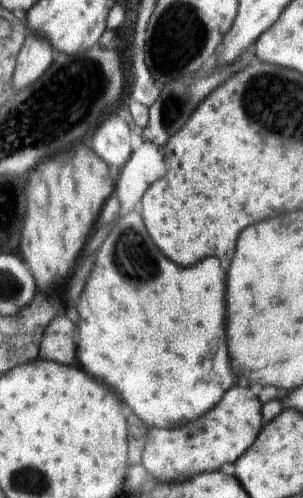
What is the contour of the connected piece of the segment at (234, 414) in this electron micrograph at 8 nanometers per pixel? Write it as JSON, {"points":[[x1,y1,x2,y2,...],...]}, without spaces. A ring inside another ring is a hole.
{"points":[[234,386,216,406,191,423,170,430,149,427,141,463,150,481,182,482,194,474,220,471,226,462,235,463,252,446,263,428,261,408,262,403,253,387]]}

